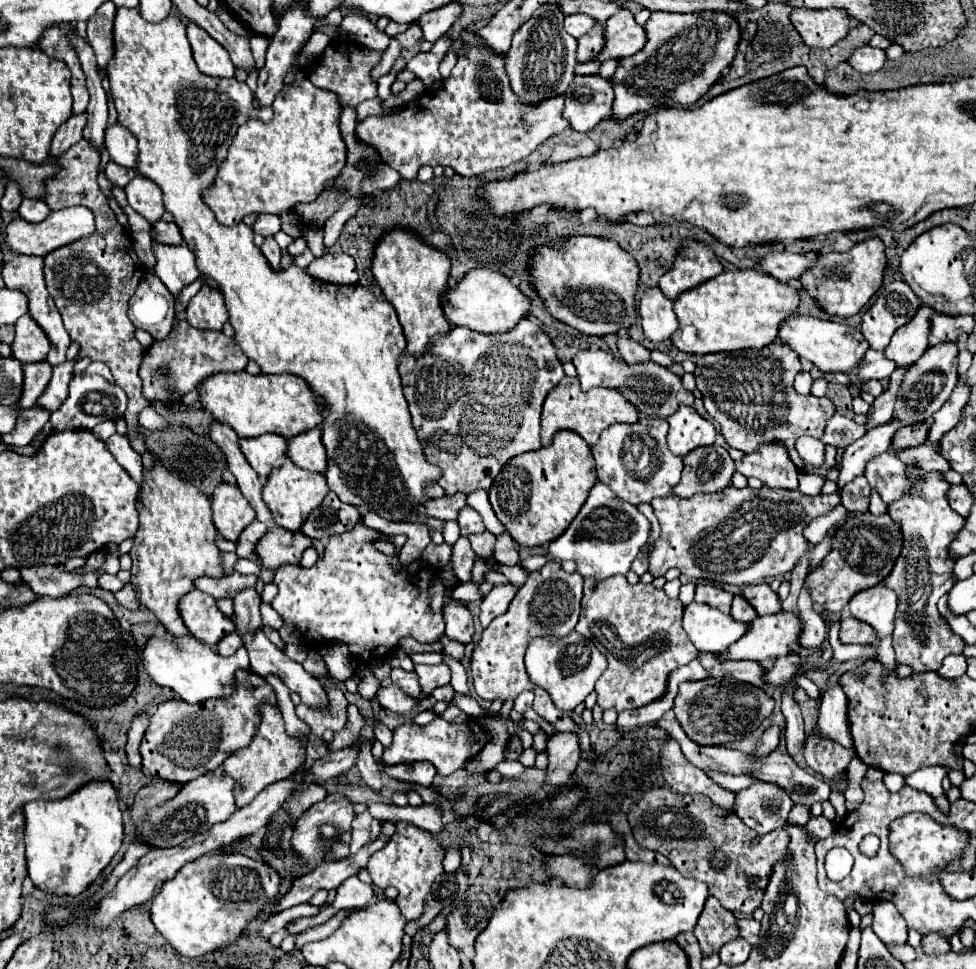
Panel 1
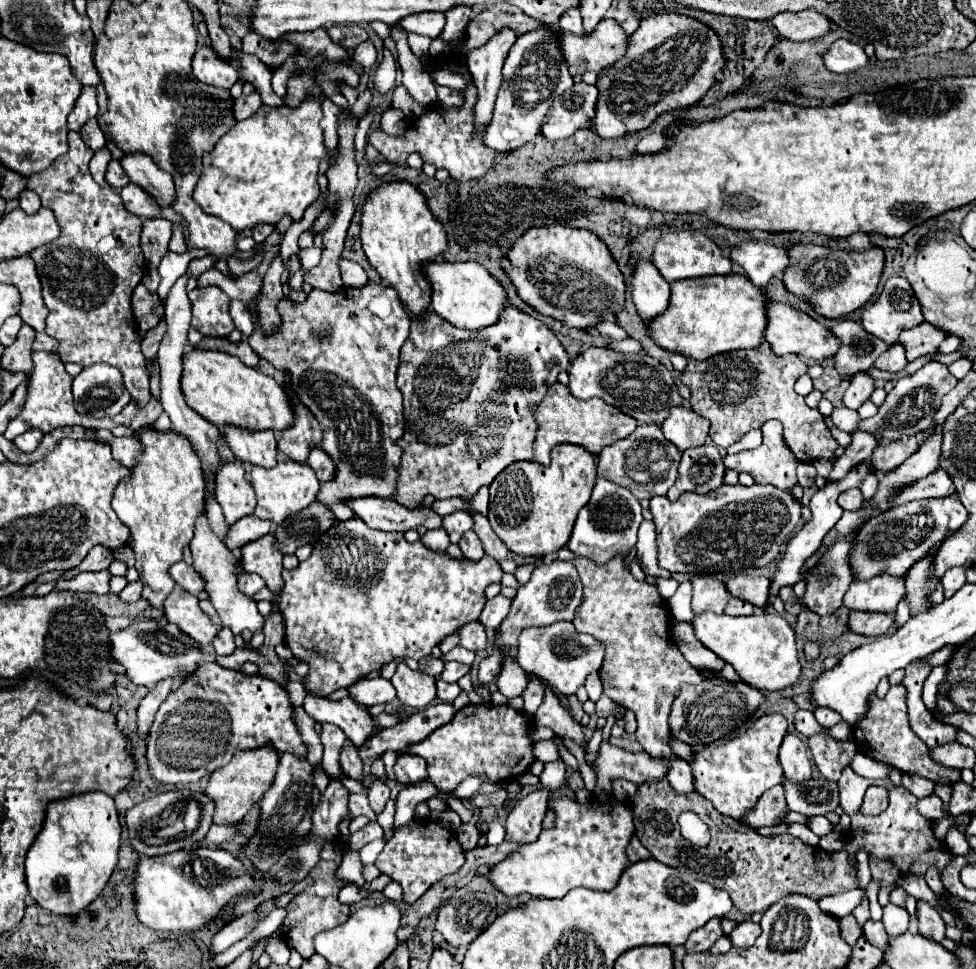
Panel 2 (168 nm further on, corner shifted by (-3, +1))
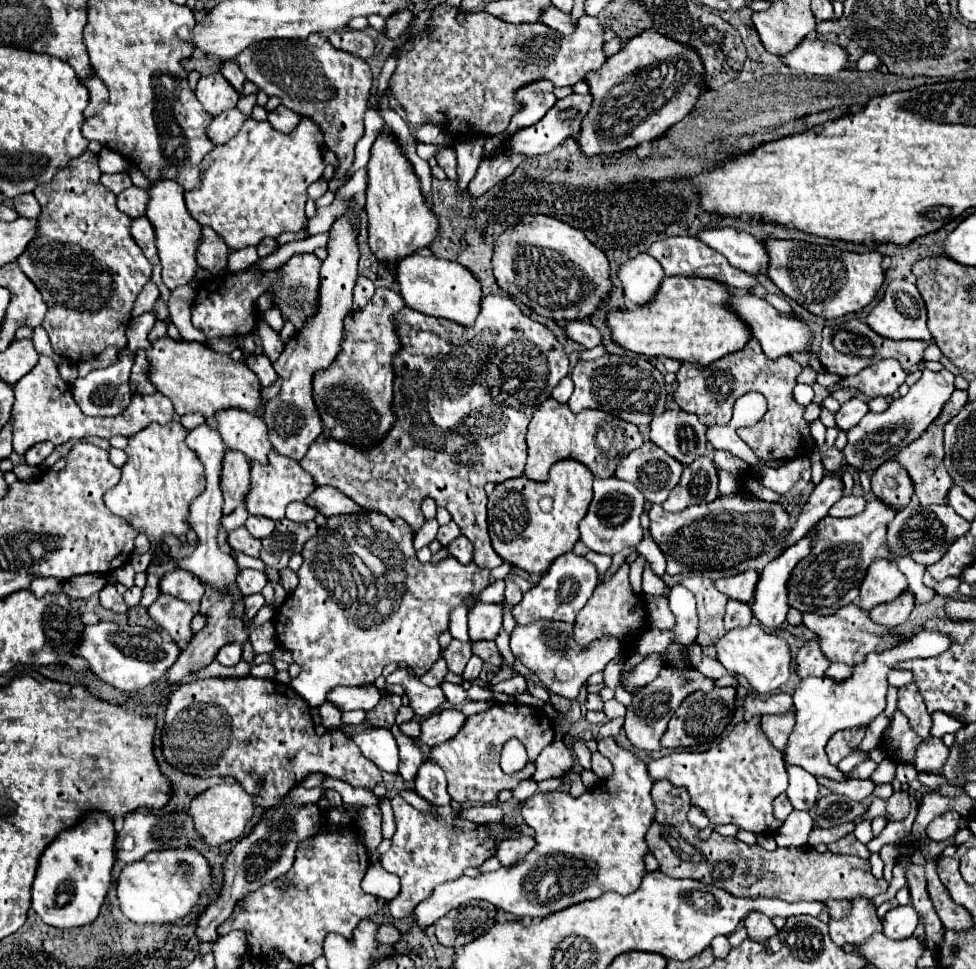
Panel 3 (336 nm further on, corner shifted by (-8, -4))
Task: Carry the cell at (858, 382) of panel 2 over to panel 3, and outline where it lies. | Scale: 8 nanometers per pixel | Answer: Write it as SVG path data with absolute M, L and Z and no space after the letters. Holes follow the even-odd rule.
M849 399L849 401L845 401L843 405L841 405L841 409L835 413L835 423L837 423L837 427L841 429L841 431L849 431L849 429L853 429L861 419L863 419L863 415L869 411L869 407L867 407L867 403L865 401L861 401L861 399Z

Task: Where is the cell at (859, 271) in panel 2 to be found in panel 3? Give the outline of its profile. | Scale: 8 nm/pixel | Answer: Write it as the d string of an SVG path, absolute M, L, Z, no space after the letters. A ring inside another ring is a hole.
M765 239L763 245L769 255L767 277L781 289L783 295L791 297L813 315L825 319L845 317L847 313L861 311L873 301L883 283L883 255L877 251L851 253L841 251L831 243L817 245L795 239Z

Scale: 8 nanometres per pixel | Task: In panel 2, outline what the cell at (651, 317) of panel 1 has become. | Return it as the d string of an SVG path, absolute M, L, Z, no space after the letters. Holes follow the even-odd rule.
M638 262L632 278L632 300L642 320L652 322L670 304L670 284L660 276L652 262Z

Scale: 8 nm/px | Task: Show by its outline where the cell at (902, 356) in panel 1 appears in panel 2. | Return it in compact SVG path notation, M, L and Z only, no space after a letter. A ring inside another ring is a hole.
M892 344L886 352L882 352L882 356L878 356L878 360L874 362L874 366L878 370L888 370L888 372L900 372L904 366L908 364L906 360L906 350L902 348L902 344Z

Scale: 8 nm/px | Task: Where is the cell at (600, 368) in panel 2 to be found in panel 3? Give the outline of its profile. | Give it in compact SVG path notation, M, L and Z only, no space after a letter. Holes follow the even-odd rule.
M603 355L595 361L579 361L569 377L575 385L575 391L567 403L573 413L583 409L601 409L615 413L615 417L621 417L633 425L649 425L653 415L661 415L665 411L667 391L663 375L645 357L631 357L631 363L619 355Z

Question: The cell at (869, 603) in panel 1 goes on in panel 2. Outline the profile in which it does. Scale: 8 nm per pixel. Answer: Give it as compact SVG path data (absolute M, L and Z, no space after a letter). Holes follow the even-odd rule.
M888 574L874 576L874 580L854 580L844 594L844 606L850 610L894 614L904 596L904 578Z

